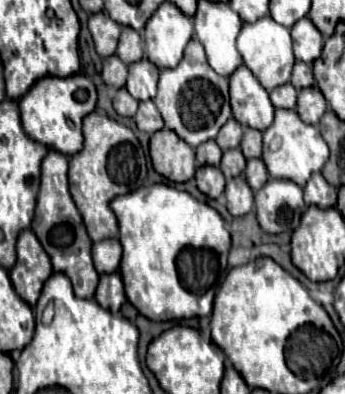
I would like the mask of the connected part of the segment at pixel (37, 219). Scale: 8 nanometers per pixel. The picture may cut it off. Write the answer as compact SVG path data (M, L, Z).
M49 150L49 154L43 160L41 166L41 188L37 198L37 208L33 216L31 230L35 236L39 236L39 242L43 244L45 252L51 256L51 264L55 272L63 272L71 278L75 296L79 298L93 298L99 282L99 274L93 266L91 258L91 238L87 236L85 224L81 214L75 208L75 202L69 194L69 182L67 182L67 156L55 150Z

